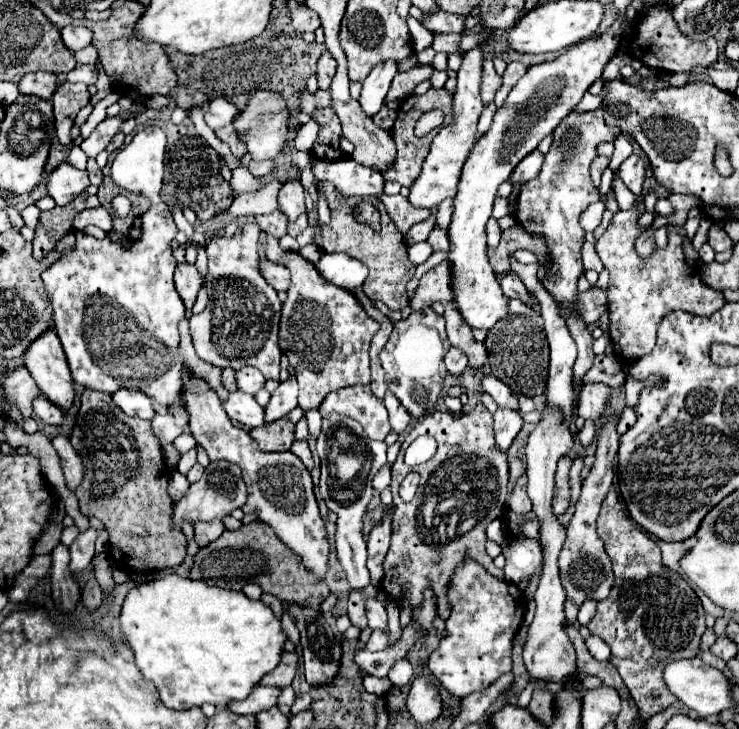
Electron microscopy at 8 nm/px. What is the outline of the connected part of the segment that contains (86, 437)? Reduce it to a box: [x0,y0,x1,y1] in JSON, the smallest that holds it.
[71,390,187,572]

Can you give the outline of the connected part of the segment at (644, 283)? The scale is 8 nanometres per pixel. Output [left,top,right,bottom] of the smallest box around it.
[595,154,723,362]

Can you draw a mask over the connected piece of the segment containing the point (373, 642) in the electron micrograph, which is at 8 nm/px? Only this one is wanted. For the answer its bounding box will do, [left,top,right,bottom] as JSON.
[365,630,389,652]

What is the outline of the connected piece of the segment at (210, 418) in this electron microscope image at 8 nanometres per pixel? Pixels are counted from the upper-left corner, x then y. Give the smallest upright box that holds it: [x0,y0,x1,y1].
[183,368,329,578]

